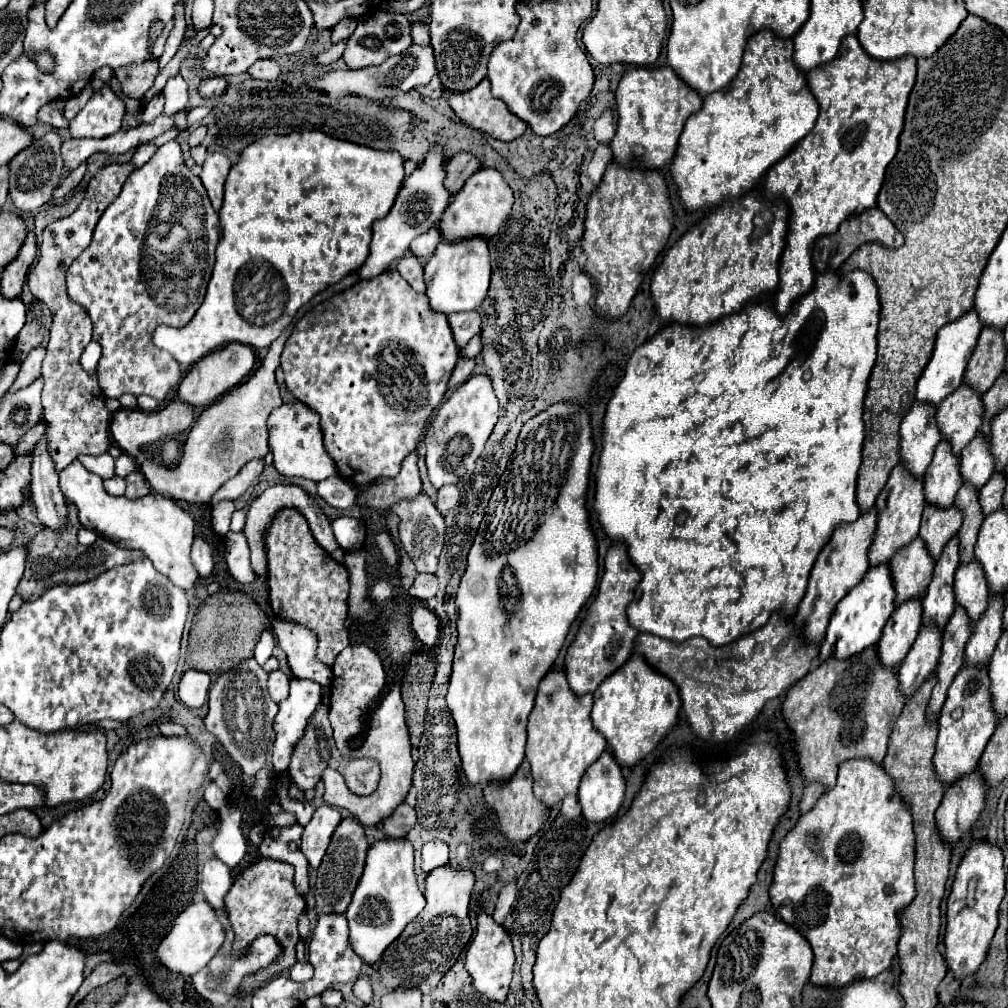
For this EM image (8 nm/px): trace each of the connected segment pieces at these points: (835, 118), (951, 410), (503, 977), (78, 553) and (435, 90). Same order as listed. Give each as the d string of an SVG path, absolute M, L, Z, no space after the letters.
M850 34L840 44L836 58L828 66L820 66L820 70L812 70L808 76L808 86L820 104L820 114L814 128L780 160L776 162L762 186L764 194L770 200L782 198L788 204L788 240L786 248L780 256L780 282L774 294L774 304L780 314L788 314L792 302L804 296L814 284L814 266L812 266L812 246L814 240L822 234L836 232L838 226L860 210L876 206L876 196L884 182L884 170L892 162L898 150L898 136L904 128L904 114L908 94L914 86L916 78L916 58L904 56L892 62L880 62L864 52L856 34Z
M962 384L948 398L944 398L944 402L940 402L936 418L942 438L952 444L952 450L956 454L960 454L982 426L982 396L968 384Z
M480 912L476 920L478 920L476 934L466 952L466 970L474 980L474 988L482 996L486 996L488 1000L494 1000L494 1002L504 1002L508 988L510 988L512 966L514 966L514 950L512 950L510 936L508 936L506 928L496 924L492 920L492 916L486 912Z
M78 522L70 524L68 526L70 530L66 530L66 532L56 532L52 528L44 528L30 540L30 544L26 546L26 550L28 550L26 570L18 584L18 594L24 598L24 602L32 602L32 600L40 598L40 594L50 590L54 584L82 584L82 582L88 582L88 580L108 572L110 568L140 560L144 556L138 550L120 548L104 536L98 536L98 540L92 546L82 546L76 540L78 526L80 526Z
M432 78L432 82L428 82L426 86L418 86L416 88L422 96L426 98L440 98L442 96L442 84L440 84L440 78Z

